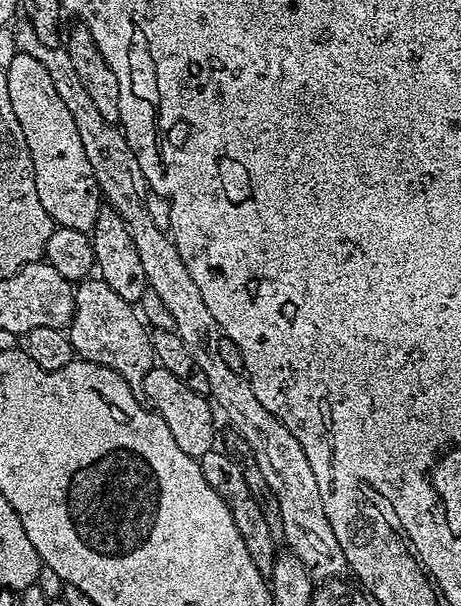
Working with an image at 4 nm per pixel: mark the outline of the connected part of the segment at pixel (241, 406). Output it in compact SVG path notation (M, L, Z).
M21 24L16 27L17 48L20 53L27 56L35 56L43 68L47 68L47 73L51 75L51 80L55 84L55 92L59 92L59 100L71 112L71 120L75 120L75 128L79 132L79 140L83 144L83 152L87 152L87 161L91 164L91 172L95 172L95 180L101 189L101 197L112 210L117 210L119 216L123 216L123 224L127 224L127 232L131 232L131 240L135 240L135 252L139 252L139 260L143 263L143 272L147 272L149 290L161 297L163 304L167 304L167 309L171 312L171 317L175 320L175 333L187 344L187 348L193 357L194 366L198 366L207 376L208 397L215 403L216 409L225 413L225 418L230 422L232 433L243 436L247 444L251 444L251 452L255 456L255 464L263 471L263 476L267 479L267 485L271 487L271 492L279 500L279 513L283 515L283 542L287 544L288 553L293 554L299 560L303 560L303 568L315 580L328 580L330 578L340 578L346 573L345 557L343 548L339 548L339 539L335 536L331 528L331 520L327 520L327 512L323 512L323 496L319 496L319 484L315 480L315 472L311 472L311 463L307 460L307 452L303 452L303 444L295 440L292 432L285 427L282 422L263 404L259 404L259 399L255 397L255 388L251 388L248 377L242 371L230 368L223 361L223 356L219 356L217 347L217 321L215 316L207 309L207 304L203 304L203 295L199 293L199 288L195 285L195 280L191 280L191 272L187 272L187 264L179 256L175 248L172 237L166 231L151 220L151 212L147 212L147 183L143 176L143 168L139 168L139 160L131 148L131 144L125 139L124 133L116 125L103 120L102 113L95 108L94 101L90 99L90 94L83 88L82 81L79 80L78 73L75 72L74 62L69 57L68 52L61 46L48 46L39 41L39 36L27 25Z

